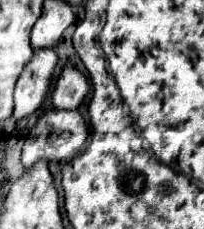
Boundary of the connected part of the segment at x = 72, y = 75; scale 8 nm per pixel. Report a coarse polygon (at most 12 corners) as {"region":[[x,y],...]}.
{"region":[[62,69],[52,91],[58,111],[84,101],[88,79],[78,69]]}

